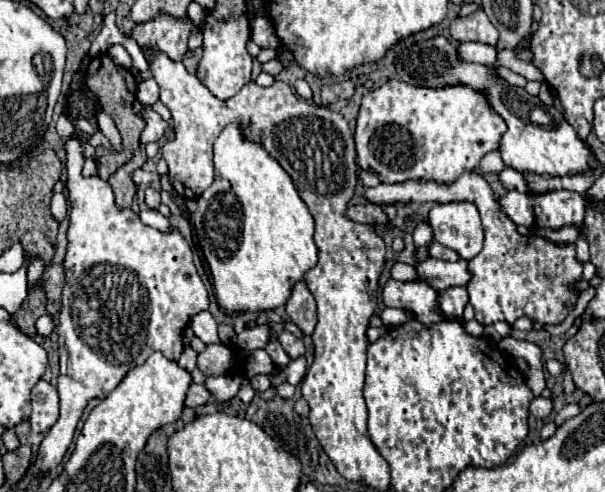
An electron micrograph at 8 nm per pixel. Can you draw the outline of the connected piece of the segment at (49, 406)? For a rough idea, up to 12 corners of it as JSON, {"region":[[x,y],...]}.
{"region":[[45,380],[33,388],[33,432],[49,432],[59,418],[57,388]]}

